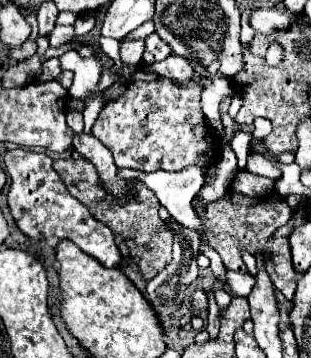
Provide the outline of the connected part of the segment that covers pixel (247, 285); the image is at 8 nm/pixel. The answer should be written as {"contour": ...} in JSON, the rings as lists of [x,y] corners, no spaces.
{"contour":[[[229,271],[229,289],[235,293],[235,295],[239,295],[239,297],[247,297],[251,291],[253,291],[253,287],[255,287],[255,279],[253,279],[253,275],[249,275],[249,273],[235,273],[235,271]]]}

